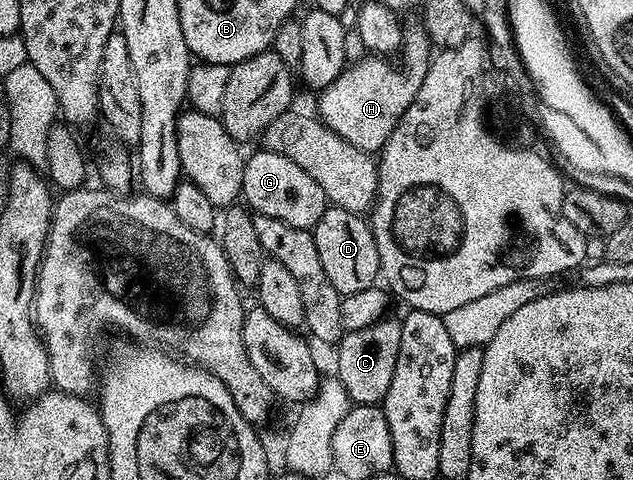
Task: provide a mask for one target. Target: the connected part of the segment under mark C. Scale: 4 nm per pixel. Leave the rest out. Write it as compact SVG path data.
M382 319L371 323L371 327L345 333L336 346L338 349L335 375L347 389L347 395L353 405L376 405L387 395L399 357L401 329L400 320L389 320Z

